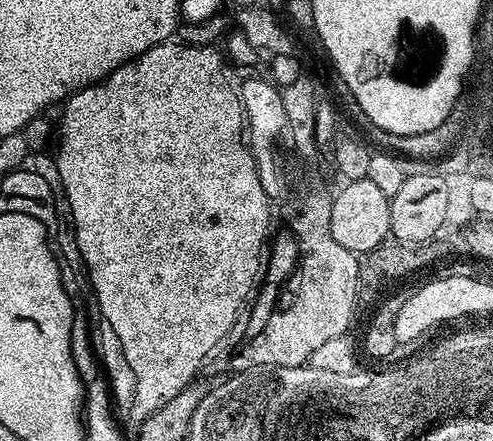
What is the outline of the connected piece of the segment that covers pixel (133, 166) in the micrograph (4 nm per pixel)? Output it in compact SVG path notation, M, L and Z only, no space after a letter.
M168 40L149 48L139 57L132 58L124 66L118 66L102 82L95 82L83 90L78 90L61 106L62 118L57 125L59 155L55 158L55 170L59 173L59 182L63 185L67 206L71 209L71 222L75 225L75 242L79 245L79 254L83 257L84 264L87 265L95 302L99 305L104 320L111 325L111 330L119 341L119 350L131 369L131 378L135 381L135 395L131 398L131 418L135 424L153 416L157 408L169 404L173 396L177 396L185 387L190 386L198 375L195 373L198 372L199 365L206 360L207 353L230 332L243 301L250 296L251 289L257 286L261 252L269 241L267 233L271 230L273 202L261 186L254 156L251 155L245 141L244 110L240 91L227 75L228 59L220 54L211 44L188 44L185 41Z

